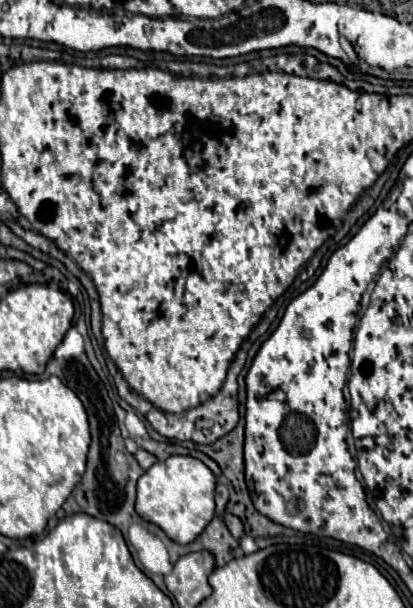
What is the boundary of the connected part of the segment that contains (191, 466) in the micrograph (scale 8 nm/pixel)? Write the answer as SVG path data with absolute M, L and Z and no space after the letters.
M169 456L167 460L153 464L139 478L135 510L145 520L157 524L171 540L189 544L215 516L213 492L215 476L201 460L193 456Z

